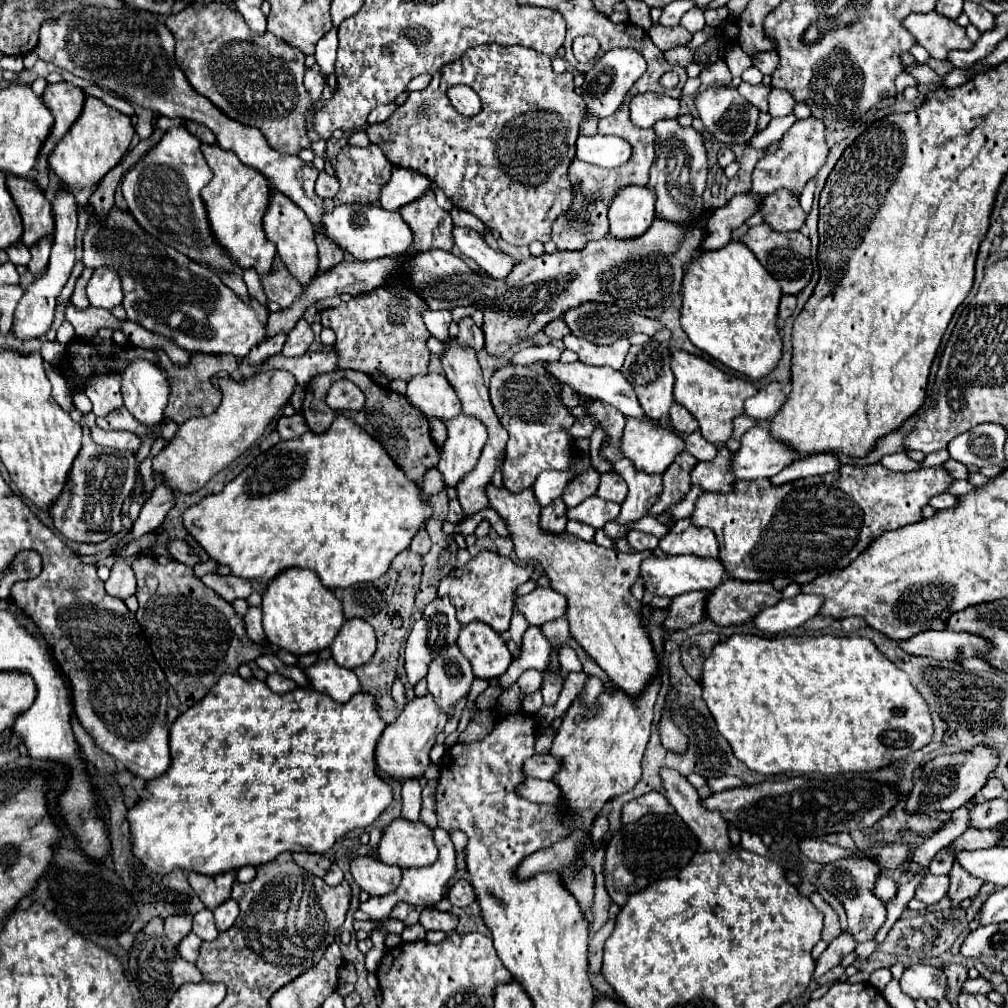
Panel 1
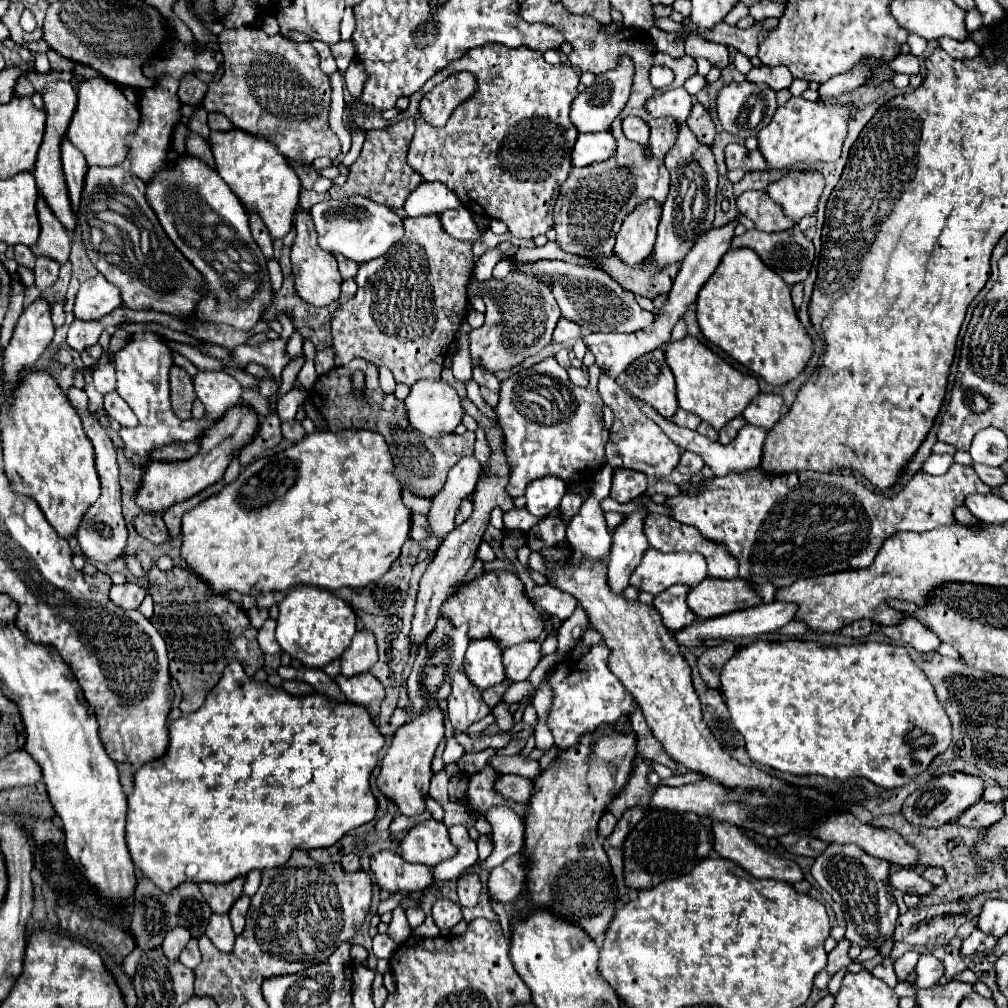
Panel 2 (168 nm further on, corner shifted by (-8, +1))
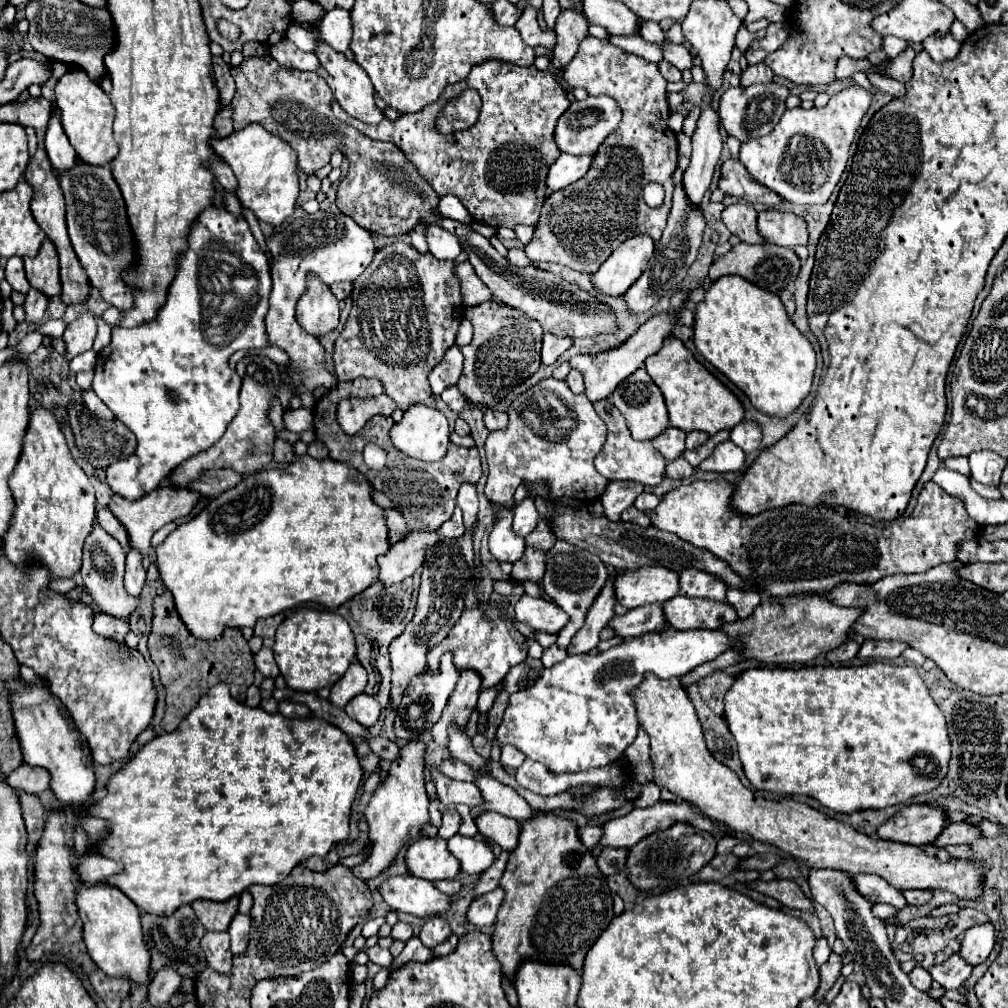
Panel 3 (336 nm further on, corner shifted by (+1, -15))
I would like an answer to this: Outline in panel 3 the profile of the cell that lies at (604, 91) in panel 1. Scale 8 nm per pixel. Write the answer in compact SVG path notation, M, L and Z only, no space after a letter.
M588 96L582 102L572 102L570 108L560 116L554 132L558 148L566 154L596 154L606 136L610 136L620 124L622 110L610 96Z

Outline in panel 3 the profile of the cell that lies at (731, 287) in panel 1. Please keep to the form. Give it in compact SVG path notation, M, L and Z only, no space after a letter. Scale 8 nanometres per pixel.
M724 276L720 280L714 280L712 286L706 290L704 300L696 304L694 344L696 350L724 376L728 376L728 380L734 382L750 398L754 408L764 414L788 416L798 408L798 404L810 392L812 376L816 368L816 354L810 342L790 322L778 294L764 292L754 284L740 280L740 276Z

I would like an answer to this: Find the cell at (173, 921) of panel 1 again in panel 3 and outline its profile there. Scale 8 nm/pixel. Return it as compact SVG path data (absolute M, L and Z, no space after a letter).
M160 968L154 974L154 980L148 988L148 1000L152 1006L160 1006L166 1004L174 992L178 992L182 984L182 976L178 972L172 972L172 968Z

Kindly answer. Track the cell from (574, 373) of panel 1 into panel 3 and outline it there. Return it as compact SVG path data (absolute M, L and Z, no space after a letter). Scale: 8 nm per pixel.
M730 440L722 442L716 446L714 454L706 458L698 468L704 472L716 472L716 474L726 474L726 472L738 472L742 470L746 462L746 452L732 444Z

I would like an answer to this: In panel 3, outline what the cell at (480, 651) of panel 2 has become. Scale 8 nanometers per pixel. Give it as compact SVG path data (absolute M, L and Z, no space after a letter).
M460 672L458 684L456 684L452 696L448 698L448 704L444 708L440 722L432 726L432 736L436 738L438 744L446 746L446 742L448 742L446 728L452 720L456 720L460 726L468 724L470 714L476 710L478 694L480 694L480 676L476 676L476 672Z

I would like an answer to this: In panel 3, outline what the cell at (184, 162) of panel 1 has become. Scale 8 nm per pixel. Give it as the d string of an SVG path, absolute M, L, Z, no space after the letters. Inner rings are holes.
M218 206L204 208L200 218L192 222L186 252L178 256L176 278L170 284L166 304L158 310L158 316L136 328L114 328L110 346L98 352L92 390L138 440L132 456L116 460L106 468L106 482L112 492L130 500L152 492L176 466L196 456L196 452L210 448L224 434L238 412L238 392L242 384L242 378L228 368L228 358L240 350L268 346L264 318L270 290L268 260L256 244L248 222ZM168 390L176 394L176 404L170 402Z

